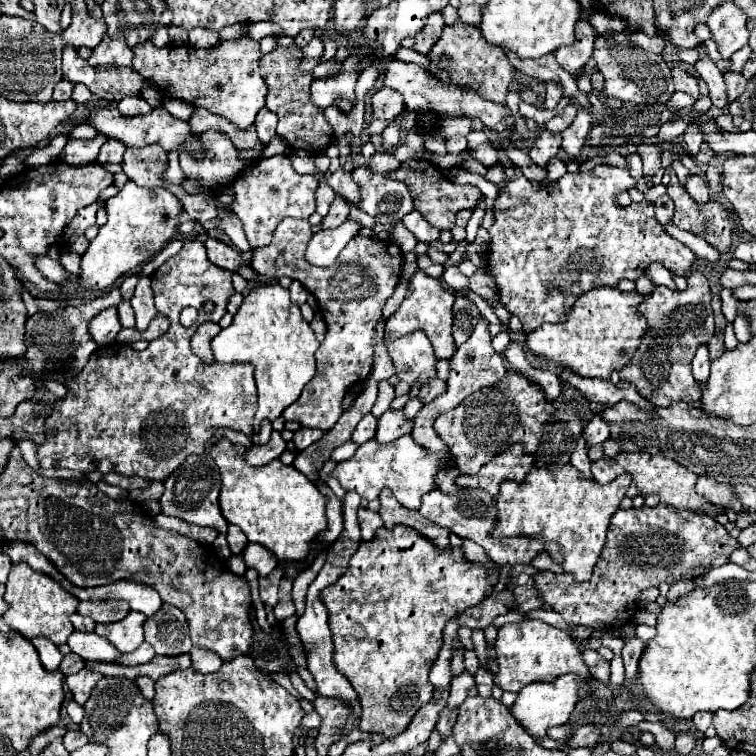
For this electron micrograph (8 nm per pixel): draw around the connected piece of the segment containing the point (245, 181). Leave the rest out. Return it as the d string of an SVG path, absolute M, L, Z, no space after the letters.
M275 155L271 159L259 161L243 169L231 185L235 191L235 201L231 205L231 211L241 219L251 247L269 245L271 233L283 217L307 219L309 215L313 215L317 185L319 185L319 179L315 175L299 175L291 167L291 159L287 155Z

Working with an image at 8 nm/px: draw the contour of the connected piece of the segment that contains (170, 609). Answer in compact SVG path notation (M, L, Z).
M163 603L155 615L147 617L143 629L145 641L157 655L181 655L189 653L193 647L185 613L175 605Z

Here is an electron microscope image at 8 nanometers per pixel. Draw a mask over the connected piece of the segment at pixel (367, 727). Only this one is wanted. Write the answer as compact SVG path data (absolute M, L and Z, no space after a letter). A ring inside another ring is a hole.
M397 525L395 529L381 527L371 541L361 541L347 571L337 579L337 583L321 591L321 601L329 611L329 625L335 643L333 663L359 695L363 709L359 719L361 731L377 733L387 739L397 737L407 729L415 713L433 701L435 689L429 683L429 669L439 655L445 623L485 599L495 583L497 573L467 561L459 547L437 551L423 535L405 525Z

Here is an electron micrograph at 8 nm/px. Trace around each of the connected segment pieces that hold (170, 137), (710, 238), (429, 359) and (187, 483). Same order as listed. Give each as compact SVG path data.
M157 107L147 115L137 115L137 117L123 117L117 109L101 109L93 115L87 117L87 121L99 131L105 133L109 139L119 139L123 141L127 147L143 147L143 145L151 145L157 143L161 145L165 151L179 151L181 145L187 145L187 149L195 155L201 153L201 147L195 139L195 135L191 133L189 125L185 121L179 121L177 117L173 117L165 107Z
M715 201L699 205L695 217L679 217L675 213L673 223L679 229L687 229L695 235L701 235L709 245L713 245L721 253L731 249L731 225L727 219L727 211Z
M417 331L415 335L405 335L405 337L399 337L399 339L393 339L393 341L385 341L387 345L387 353L391 357L391 363L395 365L397 369L397 377L409 385L425 385L429 383L429 379L433 379L437 375L437 357L433 353L433 347L431 347L431 341L427 339L427 335L419 335L421 331Z
M205 451L203 455L187 457L185 463L181 465L181 469L177 469L175 473L171 473L165 479L165 491L163 491L163 497L161 497L159 505L161 505L161 513L165 513L165 515L179 517L187 523L195 523L195 525L201 525L201 527L217 529L219 535L215 539L215 549L217 549L219 559L223 563L227 563L229 557L231 557L231 551L229 551L227 541L225 541L227 525L225 525L225 519L221 517L221 511L219 511L219 487L221 487L219 469L217 469L213 457L209 455L209 451Z

